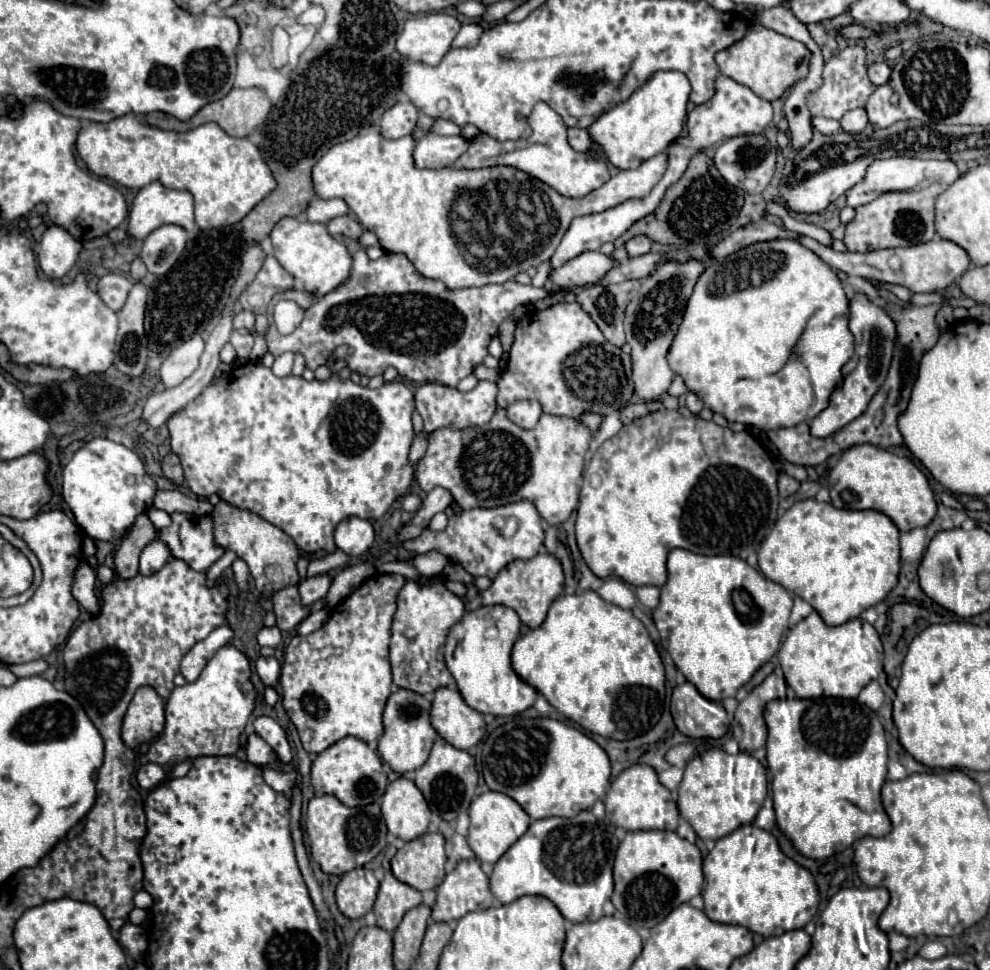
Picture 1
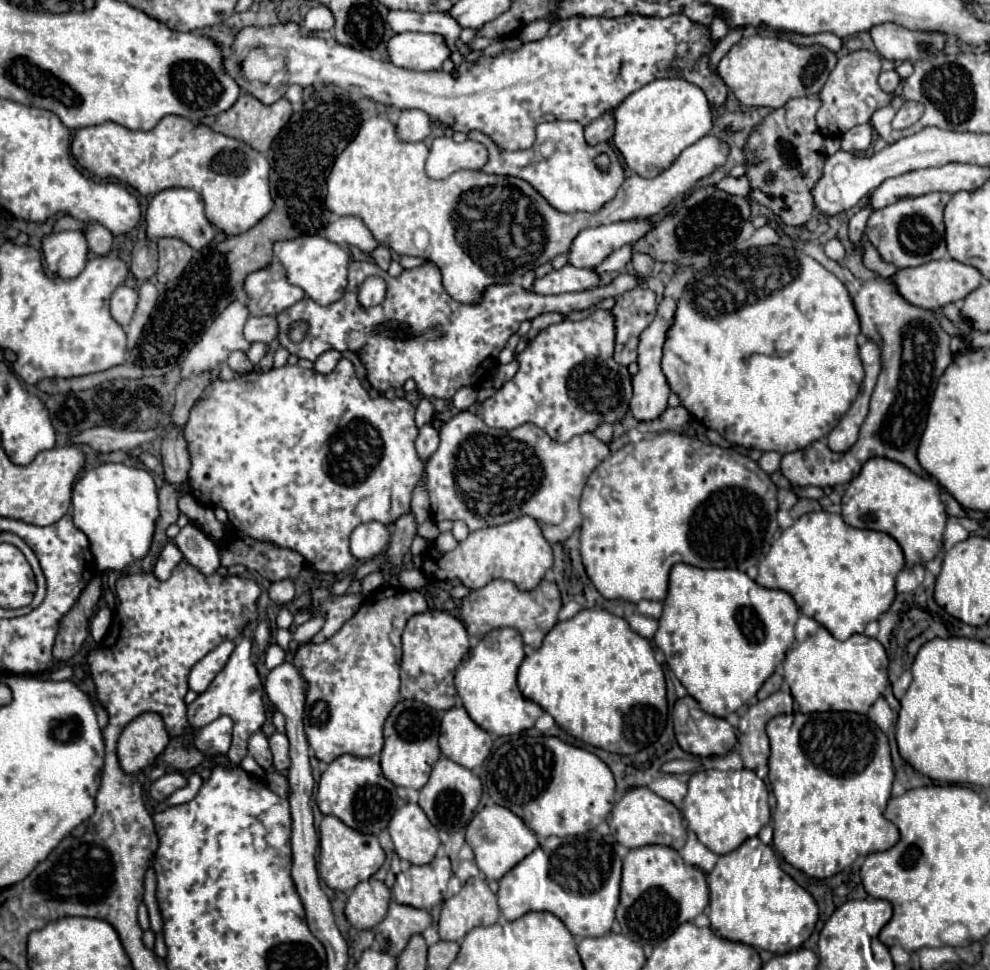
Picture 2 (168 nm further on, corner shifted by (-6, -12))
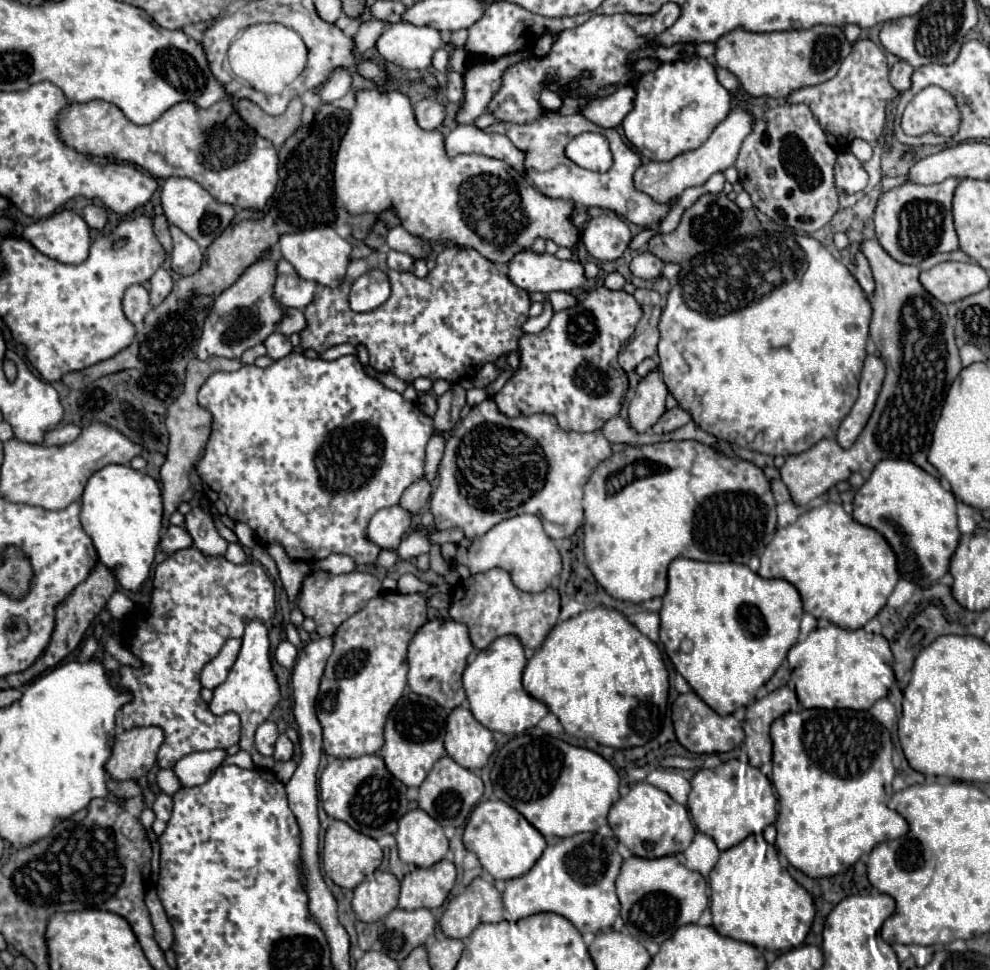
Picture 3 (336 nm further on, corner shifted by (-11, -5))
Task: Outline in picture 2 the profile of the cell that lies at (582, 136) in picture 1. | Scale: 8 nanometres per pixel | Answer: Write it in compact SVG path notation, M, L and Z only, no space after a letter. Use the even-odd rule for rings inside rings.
M612 111L604 113L600 119L592 121L586 129L584 129L584 137L588 145L598 145L598 143L608 143L614 135L614 117Z

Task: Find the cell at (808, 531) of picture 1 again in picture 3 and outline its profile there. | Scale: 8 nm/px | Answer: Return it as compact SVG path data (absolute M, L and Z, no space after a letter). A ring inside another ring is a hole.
M825 502L823 506L801 514L799 520L787 528L777 530L761 556L759 574L763 578L783 578L791 582L801 594L805 612L815 618L825 618L845 630L863 628L873 616L877 616L899 580L895 570L895 554L891 554L887 540L877 530L855 522L853 516L849 516L837 502Z

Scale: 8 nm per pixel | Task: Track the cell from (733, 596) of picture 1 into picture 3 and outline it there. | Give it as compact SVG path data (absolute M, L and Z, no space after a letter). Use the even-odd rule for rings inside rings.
M675 558L667 572L667 592L661 606L661 642L675 670L689 682L689 686L707 702L717 714L733 714L735 708L747 706L755 700L757 690L775 674L787 658L789 648L799 638L799 624L803 604L795 586L787 580L765 580L751 572L745 564L699 562L689 558ZM689 640L691 650L683 652L681 644Z

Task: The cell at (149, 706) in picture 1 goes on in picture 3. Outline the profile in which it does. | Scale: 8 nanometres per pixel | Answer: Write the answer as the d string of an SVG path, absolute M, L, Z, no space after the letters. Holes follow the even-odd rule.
M155 726L125 730L115 736L113 754L107 760L105 770L115 782L139 780L153 768L161 744L163 730Z

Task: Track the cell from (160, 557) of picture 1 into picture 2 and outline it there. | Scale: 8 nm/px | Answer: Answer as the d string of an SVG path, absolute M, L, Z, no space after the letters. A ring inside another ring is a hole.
M168 541L166 547L162 549L162 553L158 555L156 565L154 565L154 575L156 575L156 579L166 581L166 579L172 575L174 567L176 567L180 561L182 561L180 549L178 549L172 541Z

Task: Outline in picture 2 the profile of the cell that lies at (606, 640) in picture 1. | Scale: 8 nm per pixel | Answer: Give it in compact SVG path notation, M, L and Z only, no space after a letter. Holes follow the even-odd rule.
M582 609L572 619L556 623L544 637L542 647L522 661L518 669L518 687L526 699L550 713L560 727L582 737L584 743L610 753L630 755L646 749L658 741L668 719L666 681L660 663L654 659L650 641L632 631L626 619L606 609Z

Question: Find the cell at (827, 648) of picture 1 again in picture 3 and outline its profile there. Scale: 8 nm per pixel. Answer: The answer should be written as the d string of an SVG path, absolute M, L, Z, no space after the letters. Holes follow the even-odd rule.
M819 618L817 630L811 630L807 638L800 637L789 650L787 660L791 668L791 680L795 682L797 698L803 708L869 710L879 698L887 694L895 682L895 674L891 670L893 654L889 644L883 636L867 634L863 630L864 626L857 629L849 632Z

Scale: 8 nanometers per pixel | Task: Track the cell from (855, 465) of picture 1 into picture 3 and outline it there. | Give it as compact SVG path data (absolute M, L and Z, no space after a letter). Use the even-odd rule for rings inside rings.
M879 462L871 478L855 494L853 518L885 536L897 556L901 578L919 588L929 588L949 572L949 562L961 538L957 528L957 500L937 478L919 470L913 462Z

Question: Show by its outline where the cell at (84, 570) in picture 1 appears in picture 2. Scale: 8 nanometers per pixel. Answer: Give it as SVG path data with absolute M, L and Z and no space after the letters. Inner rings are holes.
M100 607L100 609L94 613L94 617L92 617L92 621L90 621L90 633L92 633L92 637L94 637L96 643L98 643L98 641L104 637L104 633L108 631L110 621L112 621L112 611L110 611L110 607Z

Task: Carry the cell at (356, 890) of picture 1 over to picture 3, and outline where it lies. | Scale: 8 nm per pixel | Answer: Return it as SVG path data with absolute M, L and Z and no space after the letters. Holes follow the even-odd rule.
M375 870L371 878L365 878L353 896L353 910L363 922L377 922L397 908L399 880L391 872Z

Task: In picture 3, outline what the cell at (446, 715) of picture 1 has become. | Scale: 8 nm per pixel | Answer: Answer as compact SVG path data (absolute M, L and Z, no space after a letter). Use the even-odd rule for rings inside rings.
M459 706L447 718L445 750L459 766L481 770L495 750L495 740L491 730L481 726L467 708Z

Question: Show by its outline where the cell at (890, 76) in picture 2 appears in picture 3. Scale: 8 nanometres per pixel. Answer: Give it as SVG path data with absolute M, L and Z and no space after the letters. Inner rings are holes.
M899 60L899 62L891 68L889 78L891 78L891 84L893 84L893 88L895 88L897 92L905 92L905 90L911 88L911 74L913 74L913 70L915 70L915 68L913 68L909 62L905 62L905 60Z

